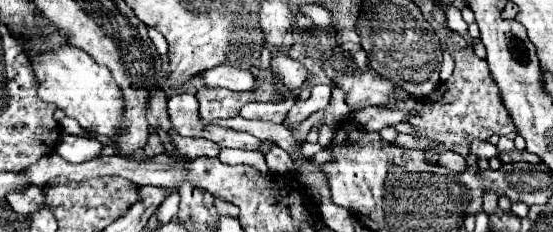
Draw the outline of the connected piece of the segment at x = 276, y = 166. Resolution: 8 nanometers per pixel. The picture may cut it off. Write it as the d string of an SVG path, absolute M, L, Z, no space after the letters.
M273 145L273 149L269 149L265 153L265 159L267 159L267 165L275 171L275 173L293 173L295 171L295 163L293 159L287 155L287 151L283 151L281 147Z

